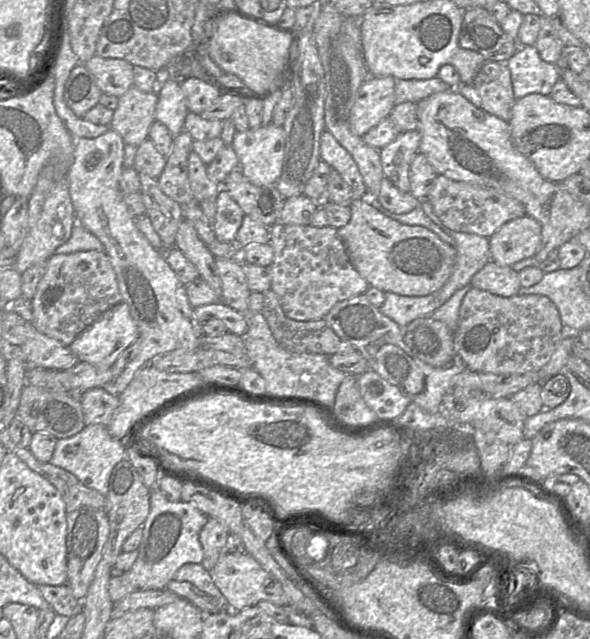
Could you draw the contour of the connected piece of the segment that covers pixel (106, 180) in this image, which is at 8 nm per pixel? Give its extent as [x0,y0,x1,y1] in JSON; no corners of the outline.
[68,129,204,395]

